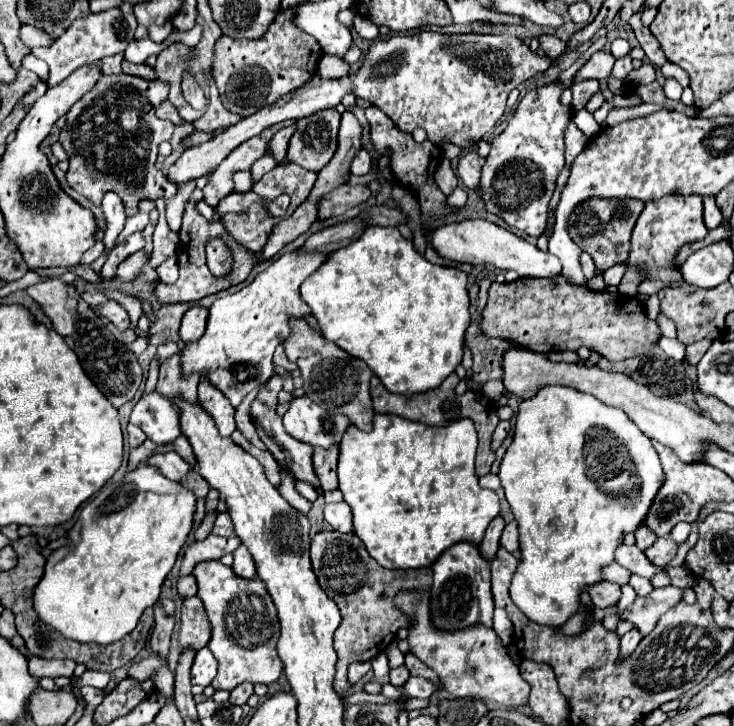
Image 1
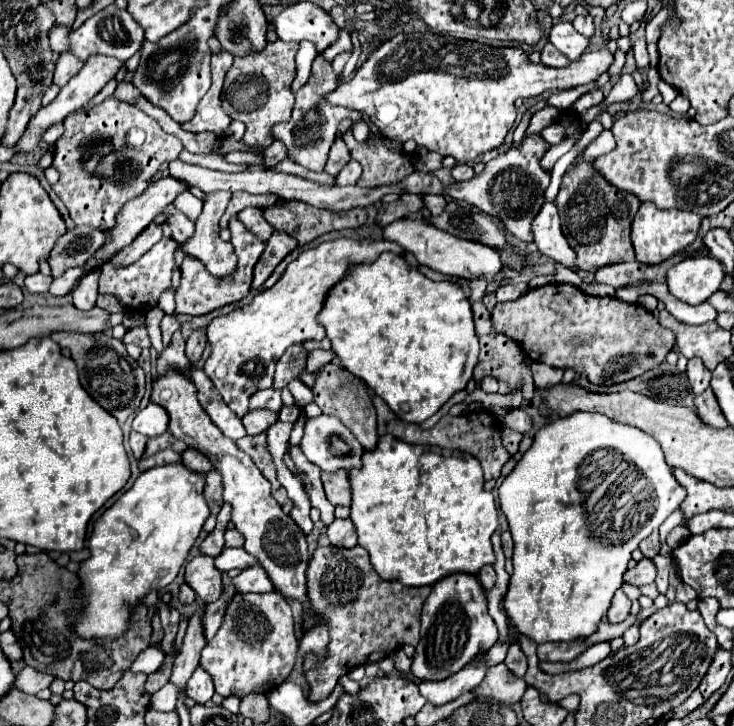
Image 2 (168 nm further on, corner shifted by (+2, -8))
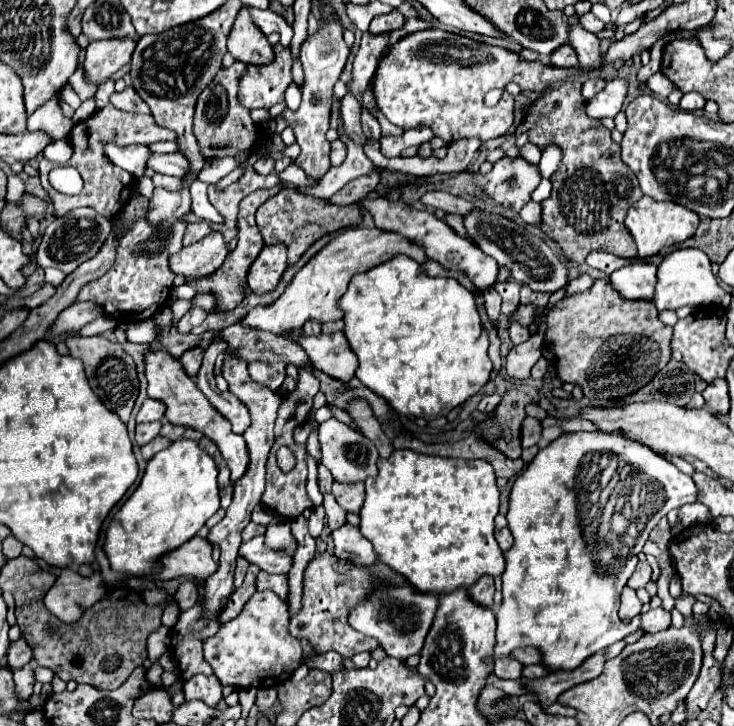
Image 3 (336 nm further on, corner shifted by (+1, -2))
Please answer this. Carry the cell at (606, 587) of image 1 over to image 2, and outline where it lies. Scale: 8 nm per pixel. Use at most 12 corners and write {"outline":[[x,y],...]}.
{"outline":[[618,590],[608,612],[610,622],[622,622],[630,614],[628,596]]}

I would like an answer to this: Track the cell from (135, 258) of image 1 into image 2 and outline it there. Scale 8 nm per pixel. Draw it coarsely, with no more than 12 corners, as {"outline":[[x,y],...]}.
{"outline":[[164,236],[128,266],[104,264],[98,294],[130,312],[158,306],[178,242]]}

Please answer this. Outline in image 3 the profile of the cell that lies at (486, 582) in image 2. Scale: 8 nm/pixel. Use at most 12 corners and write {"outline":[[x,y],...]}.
{"outline":[[489,574],[469,590],[481,606],[493,604],[495,582]]}

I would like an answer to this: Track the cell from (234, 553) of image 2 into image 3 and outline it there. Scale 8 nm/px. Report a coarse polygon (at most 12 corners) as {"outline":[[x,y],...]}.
{"outline":[[263,536],[239,546],[239,556],[269,574],[287,574],[291,558],[267,548]]}

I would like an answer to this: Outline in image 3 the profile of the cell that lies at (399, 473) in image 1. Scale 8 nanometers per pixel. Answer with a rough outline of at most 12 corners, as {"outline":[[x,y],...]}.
{"outline":[[379,458],[359,526],[445,594],[503,574],[487,460]]}

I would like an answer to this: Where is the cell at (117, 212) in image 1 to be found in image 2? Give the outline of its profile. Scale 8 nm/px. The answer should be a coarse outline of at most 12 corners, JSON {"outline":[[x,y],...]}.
{"outline":[[98,272],[86,274],[72,292],[78,310],[96,306]]}

